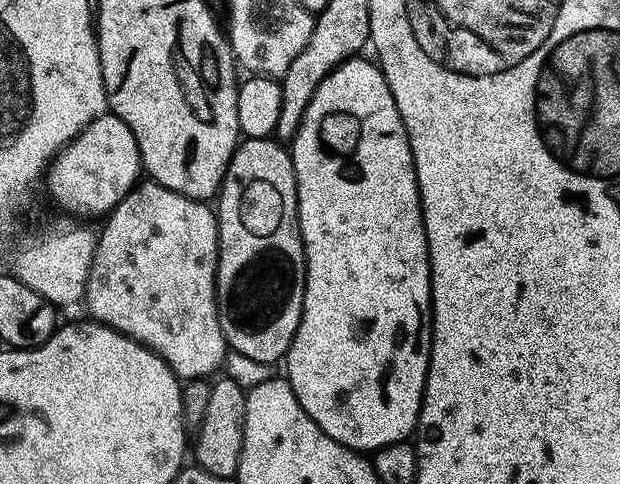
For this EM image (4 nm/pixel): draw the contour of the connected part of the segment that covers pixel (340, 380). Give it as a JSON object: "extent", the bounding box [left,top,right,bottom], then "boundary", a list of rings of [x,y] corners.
{"extent":[283,55,433,451],"boundary":[[[361,55],[349,58],[319,83],[291,142],[293,170],[297,176],[297,222],[301,225],[301,241],[305,244],[305,294],[301,322],[283,358],[283,373],[291,383],[295,399],[299,399],[303,411],[307,411],[307,415],[311,415],[313,422],[331,435],[331,439],[349,449],[376,451],[391,443],[409,441],[414,436],[421,414],[425,376],[429,370],[429,348],[433,342],[433,292],[429,282],[429,244],[425,238],[417,172],[413,166],[407,131],[403,127],[399,107],[395,107],[391,87],[387,87],[387,79],[372,60],[364,61],[363,58]]]}

